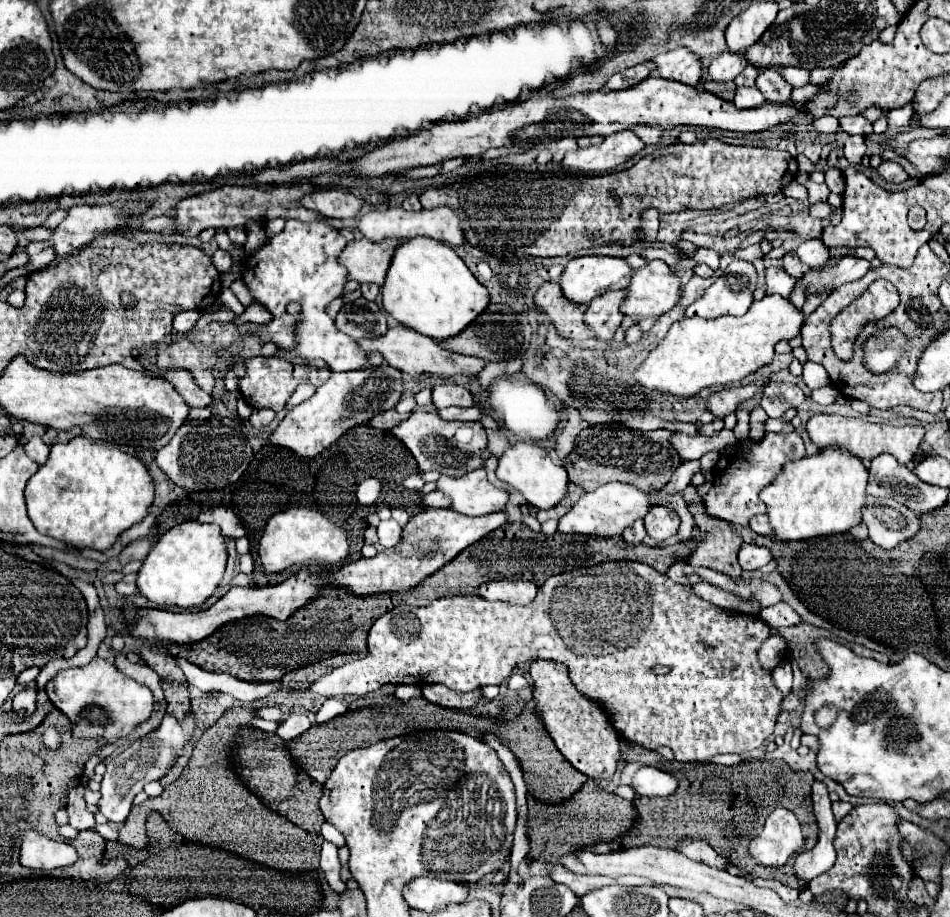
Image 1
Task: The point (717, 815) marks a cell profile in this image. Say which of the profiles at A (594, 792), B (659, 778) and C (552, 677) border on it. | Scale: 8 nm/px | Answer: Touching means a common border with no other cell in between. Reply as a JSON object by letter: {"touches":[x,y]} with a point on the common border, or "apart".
{"A":{"touches":[635,823]},"B":{"touches":[664,771]},"C":{"touches":[619,749]}}

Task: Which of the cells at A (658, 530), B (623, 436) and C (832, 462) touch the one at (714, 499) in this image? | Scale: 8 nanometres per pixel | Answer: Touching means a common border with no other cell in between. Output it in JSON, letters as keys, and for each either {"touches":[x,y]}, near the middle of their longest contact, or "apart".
{"A":"apart","B":"apart","C":{"touches":[774,480]}}

